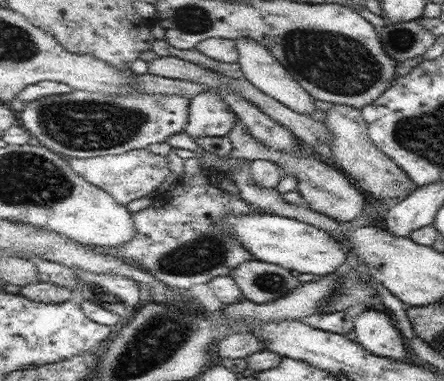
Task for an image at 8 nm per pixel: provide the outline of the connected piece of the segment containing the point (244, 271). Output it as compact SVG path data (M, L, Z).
M247 260L245 264L239 264L231 278L239 286L243 298L255 304L279 300L301 286L301 280L291 270L261 260Z

